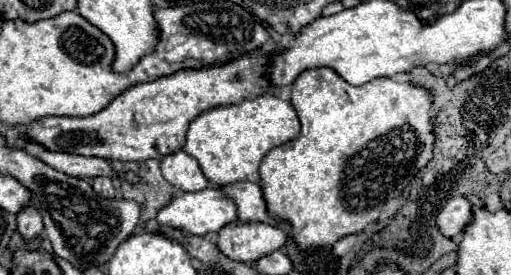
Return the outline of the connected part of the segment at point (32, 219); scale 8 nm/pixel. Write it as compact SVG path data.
M24 207L18 215L16 215L16 221L18 221L18 231L22 233L24 239L32 239L36 235L42 233L42 217L40 217L40 211L36 207Z

